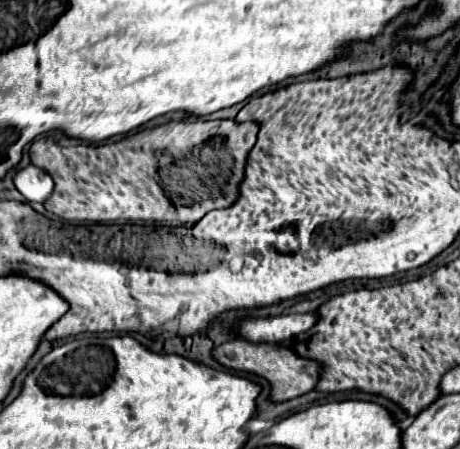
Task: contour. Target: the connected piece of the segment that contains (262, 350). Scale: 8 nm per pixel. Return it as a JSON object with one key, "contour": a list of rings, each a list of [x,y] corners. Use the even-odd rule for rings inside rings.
{"contour":[[[229,340],[223,342],[221,346],[213,348],[211,356],[221,364],[231,370],[241,370],[249,374],[257,374],[271,384],[271,402],[287,402],[291,398],[297,398],[309,390],[315,388],[317,378],[319,378],[319,364],[313,360],[303,360],[299,358],[291,348],[281,348],[277,344],[249,344],[245,340]]]}

